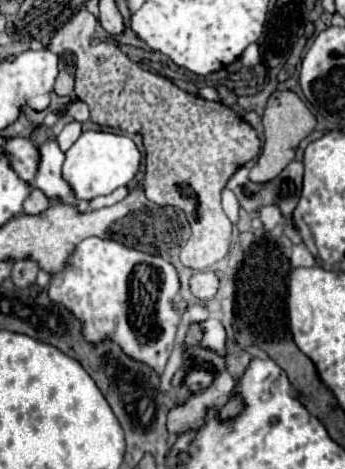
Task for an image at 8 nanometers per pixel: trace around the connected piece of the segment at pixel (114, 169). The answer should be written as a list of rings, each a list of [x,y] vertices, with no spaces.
[[[87,130],[65,152],[63,178],[71,184],[79,200],[93,200],[95,196],[111,194],[119,186],[129,186],[139,170],[139,164],[141,164],[141,154],[131,138],[113,132]]]

